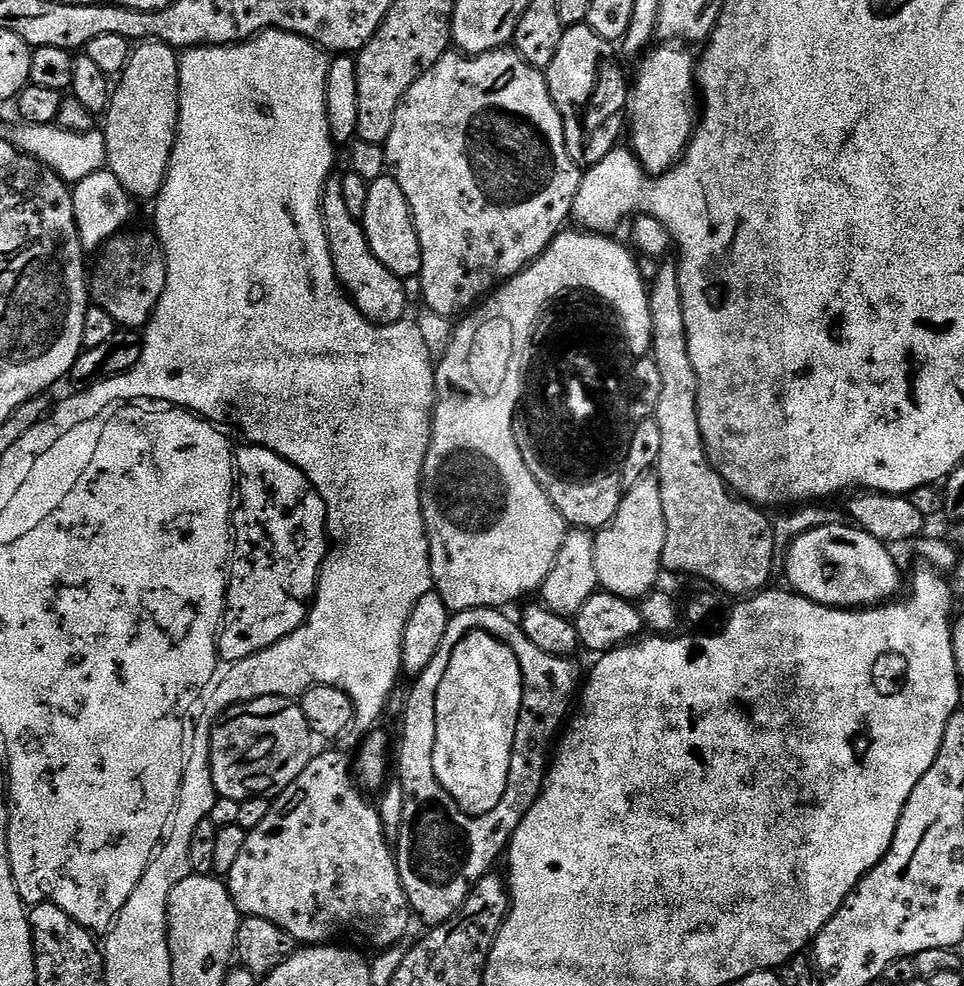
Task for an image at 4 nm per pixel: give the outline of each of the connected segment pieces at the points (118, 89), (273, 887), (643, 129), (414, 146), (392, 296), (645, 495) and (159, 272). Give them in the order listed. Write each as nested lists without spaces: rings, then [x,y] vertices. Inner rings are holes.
[[[149,40],[147,42],[140,42],[132,49],[132,57],[128,59],[128,64],[124,71],[118,77],[118,83],[115,85],[112,93],[112,100],[108,104],[108,111],[102,116],[102,132],[104,128],[104,156],[108,159],[106,164],[107,171],[114,174],[114,178],[118,178],[118,182],[122,182],[122,186],[131,194],[137,201],[148,200],[159,197],[165,178],[168,177],[168,167],[170,166],[170,158],[172,151],[176,145],[176,127],[178,126],[178,118],[180,117],[180,56],[177,49],[166,46],[157,40]]]
[[[324,752],[313,755],[311,762],[286,786],[286,790],[279,793],[271,801],[271,808],[266,818],[259,823],[258,827],[248,832],[246,846],[242,846],[242,854],[234,861],[234,870],[230,870],[226,877],[228,893],[232,896],[234,906],[239,910],[241,917],[253,916],[254,918],[266,918],[266,922],[274,922],[274,926],[282,926],[286,934],[290,934],[301,945],[323,946],[335,941],[335,936],[340,936],[343,932],[357,932],[360,936],[368,936],[368,940],[376,948],[392,948],[408,932],[408,927],[414,924],[414,913],[408,905],[408,895],[404,892],[404,887],[400,881],[400,871],[396,865],[396,854],[393,845],[388,842],[384,833],[382,818],[379,807],[375,803],[368,801],[369,797],[358,787],[354,779],[354,773],[349,757],[344,757],[340,752]]]
[[[680,46],[653,47],[643,57],[640,64],[640,73],[636,76],[636,89],[632,92],[632,145],[631,151],[640,162],[640,167],[645,173],[655,177],[669,172],[675,164],[680,163],[680,157],[688,149],[688,142],[692,139],[693,131],[698,123],[698,108],[692,105],[692,92],[694,96],[694,85],[697,83],[696,70],[697,61]]]
[[[459,50],[445,52],[401,98],[394,114],[394,126],[390,126],[390,138],[384,144],[384,153],[388,159],[388,172],[396,179],[398,186],[402,186],[402,194],[406,194],[406,202],[412,211],[412,221],[418,230],[418,242],[422,246],[422,270],[419,278],[422,282],[423,303],[444,317],[456,318],[467,313],[495,292],[504,281],[527,268],[567,225],[564,223],[570,220],[576,207],[576,195],[582,175],[581,165],[570,158],[566,150],[564,123],[560,111],[550,98],[545,73],[527,64],[515,50],[497,50],[481,56],[469,56]]]
[[[329,179],[324,187],[324,202],[320,205],[324,215],[324,229],[328,235],[328,245],[332,251],[332,261],[340,287],[350,297],[358,311],[372,324],[398,324],[410,308],[406,298],[404,281],[399,276],[390,274],[378,258],[374,258],[374,250],[370,250],[370,242],[364,233],[364,225],[350,210],[346,210],[346,197],[342,194],[342,179]]]
[[[655,474],[643,476],[624,492],[618,514],[595,533],[596,582],[603,591],[636,602],[657,587],[666,546],[666,518],[662,514],[662,490]]]
[[[125,230],[112,237],[99,249],[96,269],[90,272],[90,300],[95,307],[106,310],[110,318],[124,330],[140,330],[152,319],[152,312],[166,290],[168,263],[159,236],[148,232]]]

